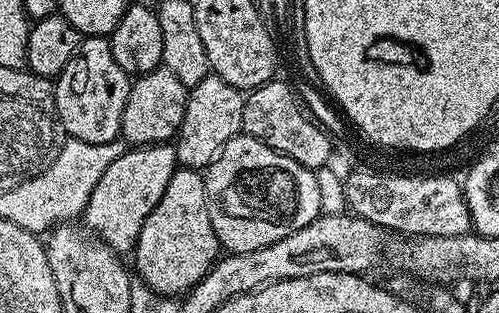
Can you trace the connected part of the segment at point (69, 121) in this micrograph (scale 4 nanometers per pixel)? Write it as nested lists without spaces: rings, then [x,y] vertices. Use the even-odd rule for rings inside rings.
[[[86,36],[79,41],[78,51],[68,60],[54,82],[56,112],[63,131],[88,144],[113,142],[121,135],[124,104],[132,85],[131,75],[116,64],[109,37]]]

